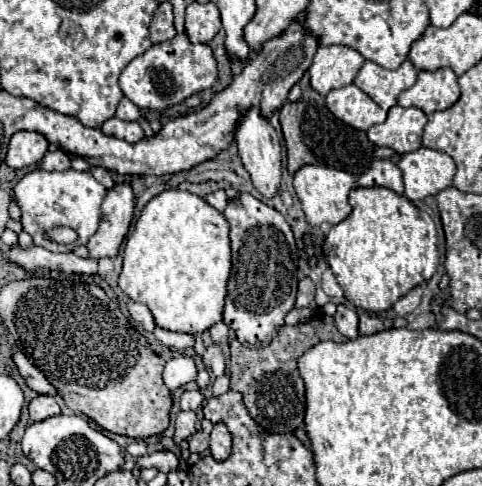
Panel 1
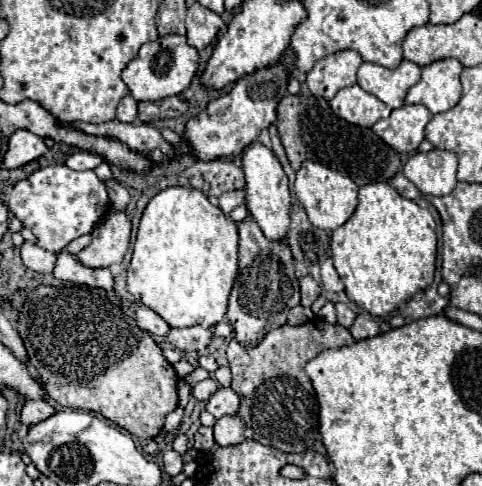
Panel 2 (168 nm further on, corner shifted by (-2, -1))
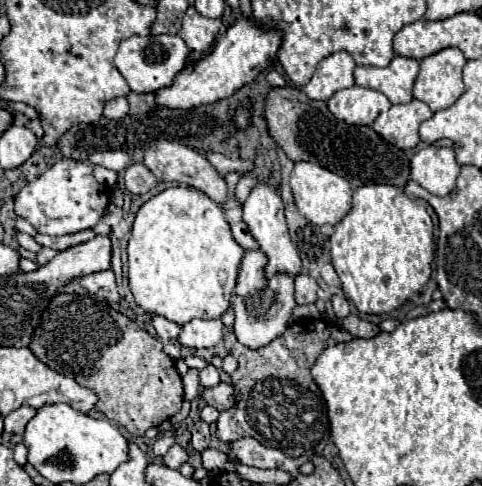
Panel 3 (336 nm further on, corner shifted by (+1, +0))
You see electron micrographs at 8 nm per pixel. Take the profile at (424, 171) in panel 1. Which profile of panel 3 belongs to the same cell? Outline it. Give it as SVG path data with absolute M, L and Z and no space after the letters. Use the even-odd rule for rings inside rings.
M423 146L411 158L411 180L435 196L447 196L453 190L459 170L451 148Z

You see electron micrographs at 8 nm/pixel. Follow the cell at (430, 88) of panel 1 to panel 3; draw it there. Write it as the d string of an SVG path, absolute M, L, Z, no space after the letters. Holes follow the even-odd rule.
M445 48L423 58L413 86L413 98L425 102L433 112L449 108L465 90L461 80L465 62L459 48Z

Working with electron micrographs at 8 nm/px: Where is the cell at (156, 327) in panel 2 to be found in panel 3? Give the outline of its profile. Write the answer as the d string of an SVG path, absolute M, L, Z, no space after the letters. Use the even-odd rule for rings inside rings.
M151 316L151 324L157 332L157 336L163 340L163 342L169 342L169 340L175 340L177 334L181 332L181 326L163 318L163 316Z

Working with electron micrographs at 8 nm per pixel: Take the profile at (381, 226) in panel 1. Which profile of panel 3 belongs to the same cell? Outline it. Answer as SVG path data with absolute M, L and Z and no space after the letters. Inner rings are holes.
M365 184L353 192L353 208L335 224L329 240L331 262L341 278L341 288L359 312L387 314L429 282L435 242L425 205L425 201L411 200L401 188L389 184Z

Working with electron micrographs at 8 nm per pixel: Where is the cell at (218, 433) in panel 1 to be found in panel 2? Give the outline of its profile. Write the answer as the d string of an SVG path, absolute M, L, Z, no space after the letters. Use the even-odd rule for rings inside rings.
M312 319L298 327L284 325L272 329L256 347L244 347L232 339L228 345L228 361L232 369L232 389L240 395L240 409L237 415L225 415L216 421L216 443L226 447L244 439L256 439L258 443L284 453L304 453L312 449L320 433L318 401L304 365L324 349L352 343L354 337L346 327L340 327L338 323L332 325L324 319Z

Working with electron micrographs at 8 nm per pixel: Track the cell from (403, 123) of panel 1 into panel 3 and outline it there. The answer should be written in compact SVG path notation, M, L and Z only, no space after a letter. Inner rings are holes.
M411 100L409 104L397 104L391 106L385 118L381 116L373 122L373 130L381 134L389 144L407 150L415 148L419 144L419 124L423 120L429 120L433 112L425 102Z

